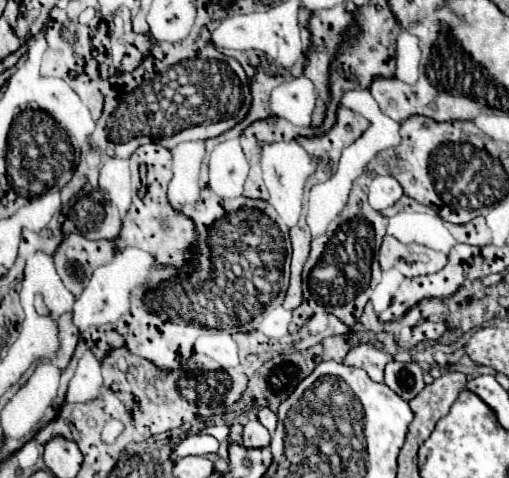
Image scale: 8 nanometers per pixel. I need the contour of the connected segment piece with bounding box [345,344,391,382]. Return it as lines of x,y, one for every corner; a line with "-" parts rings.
359,344
359,346
351,348
349,354
345,356
347,366
363,368
373,382
383,382
383,368
389,360
391,360
391,356
387,352
377,350
371,344

